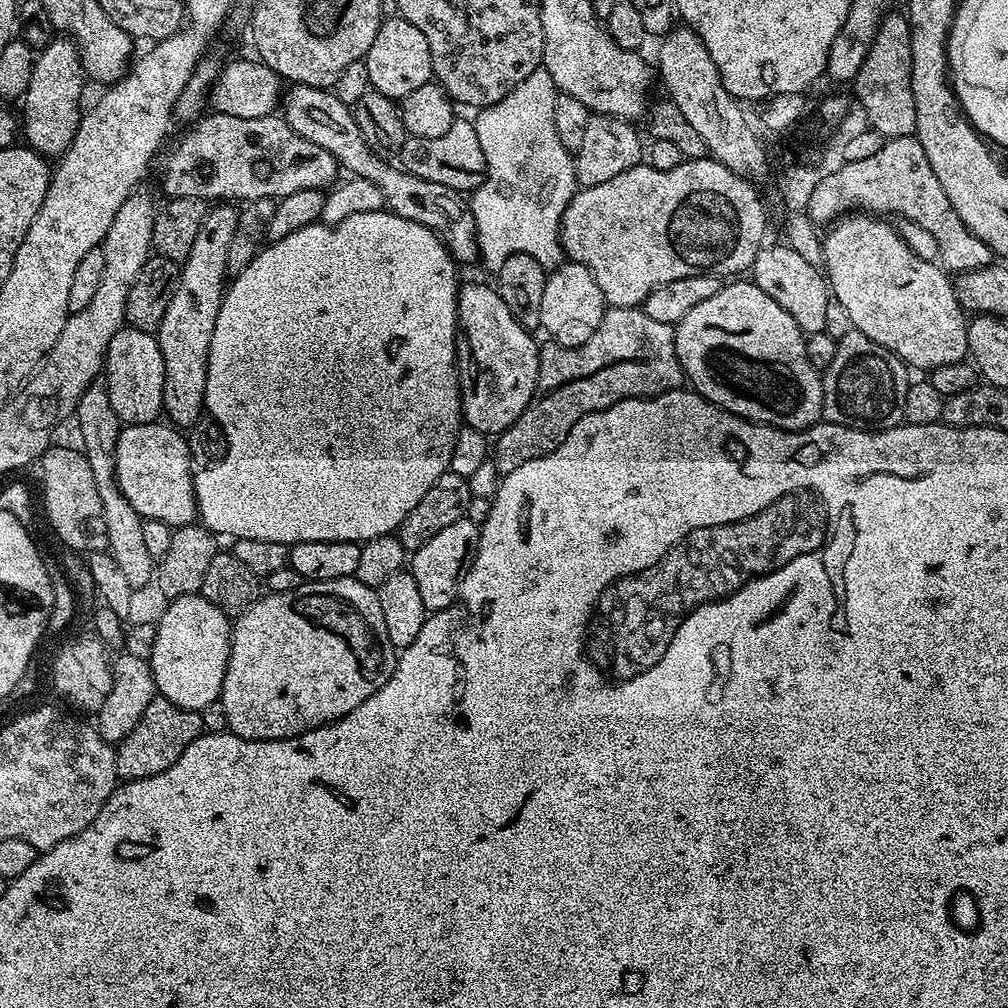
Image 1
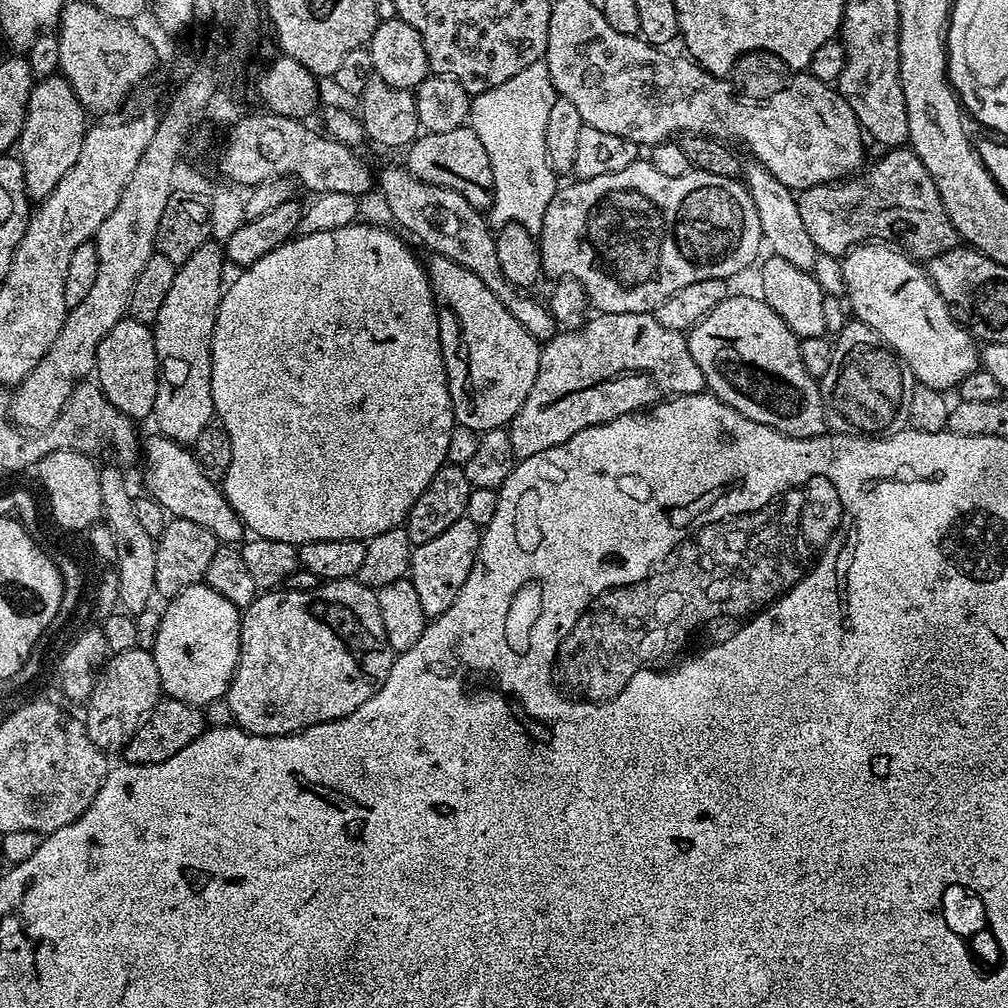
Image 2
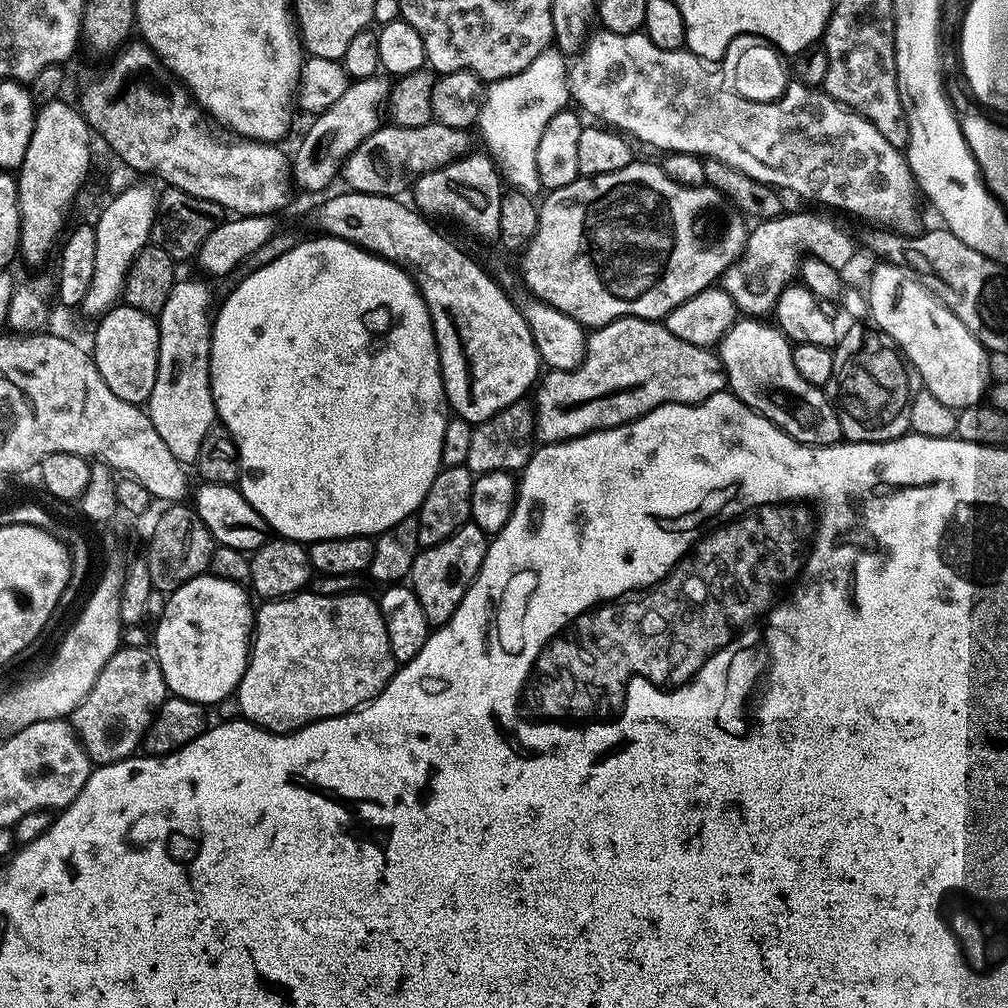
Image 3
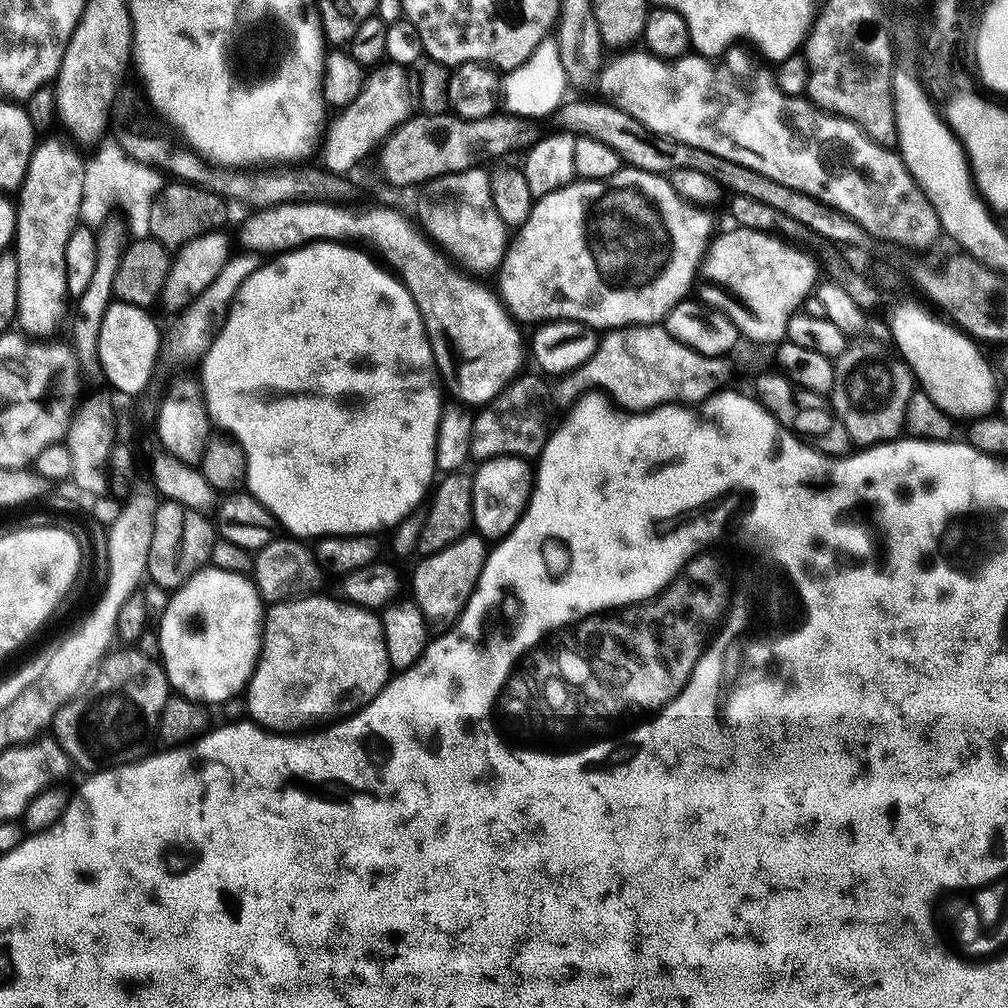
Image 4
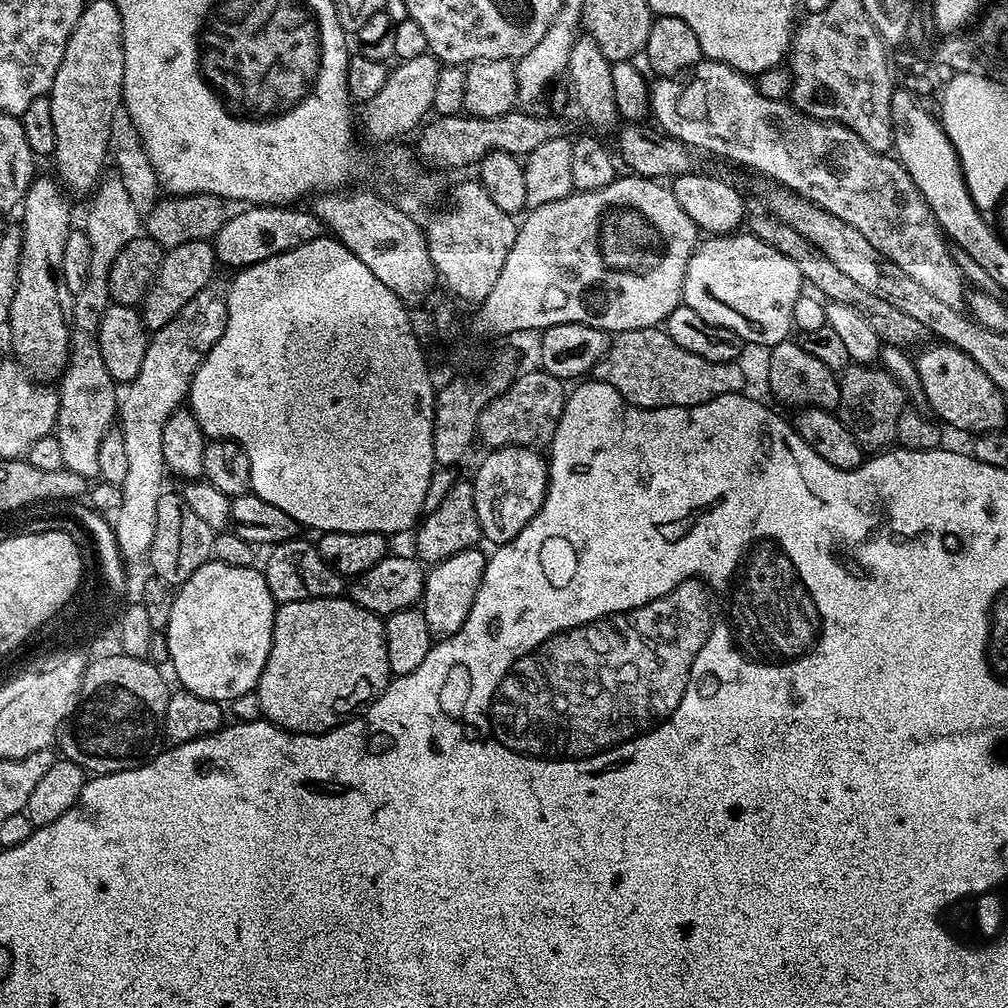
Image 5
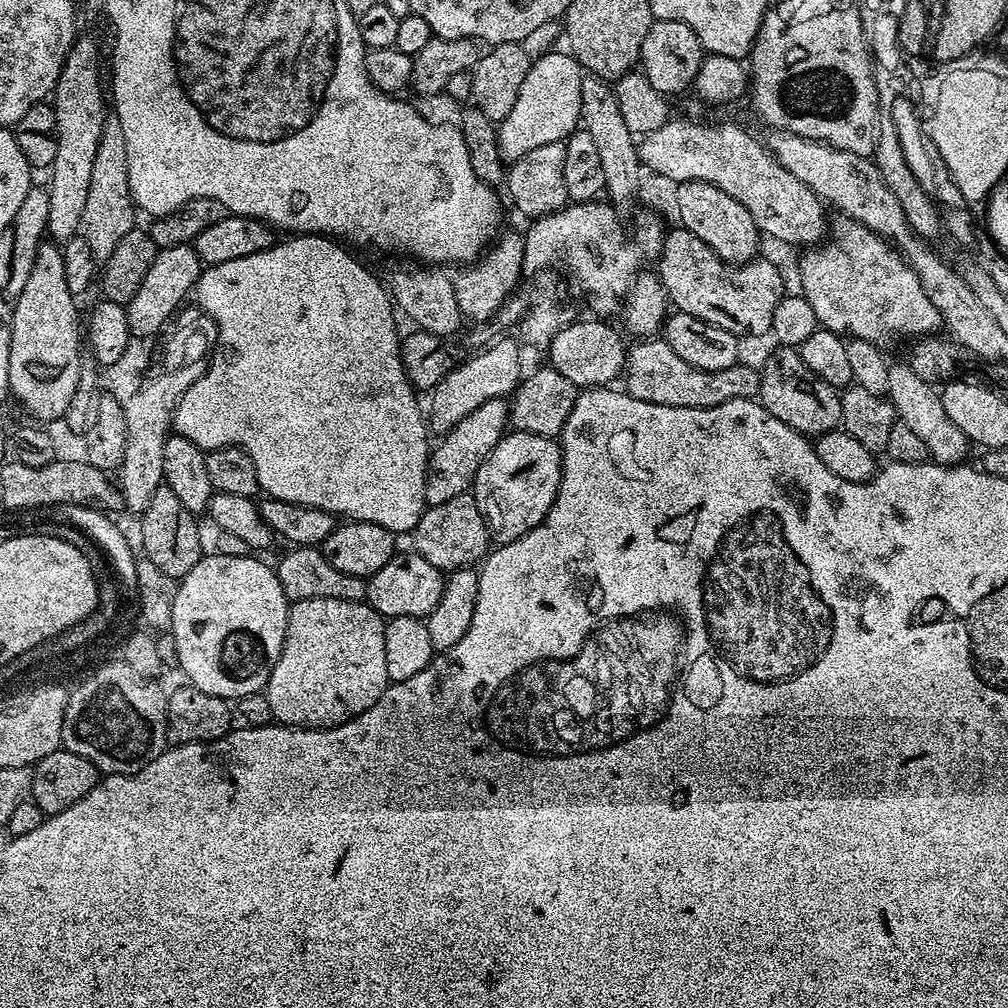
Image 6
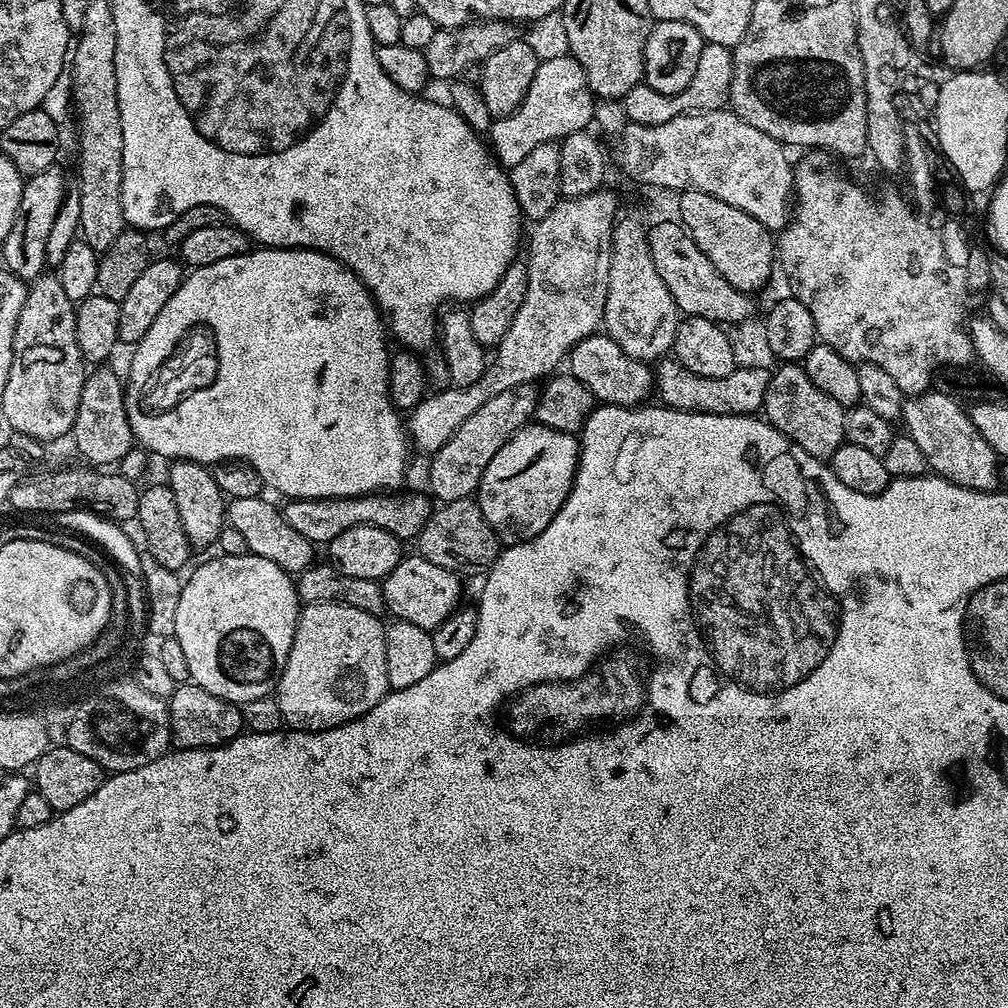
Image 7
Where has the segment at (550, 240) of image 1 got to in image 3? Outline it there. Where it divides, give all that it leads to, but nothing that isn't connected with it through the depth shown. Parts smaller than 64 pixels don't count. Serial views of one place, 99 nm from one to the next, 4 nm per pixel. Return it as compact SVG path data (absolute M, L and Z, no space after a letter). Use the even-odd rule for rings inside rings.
M549 50L538 54L526 70L510 78L491 81L483 93L478 121L483 147L496 161L503 179L507 183L509 180L512 183L509 185L521 194L541 191L536 161L538 141L542 138L542 130L546 130L546 122L569 107L568 65L565 53Z

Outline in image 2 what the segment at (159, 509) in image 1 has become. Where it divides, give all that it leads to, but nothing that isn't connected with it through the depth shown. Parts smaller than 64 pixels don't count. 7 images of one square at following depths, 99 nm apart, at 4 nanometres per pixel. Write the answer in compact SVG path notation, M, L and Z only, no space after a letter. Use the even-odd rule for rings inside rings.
M152 434L145 444L143 441L142 460L144 456L144 484L148 487L145 488L147 495L158 501L169 517L198 522L198 526L206 526L206 530L210 530L210 534L214 534L217 541L228 546L239 545L246 536L243 522L224 497L221 485L202 474L196 459L184 460L184 452L185 445L159 434Z

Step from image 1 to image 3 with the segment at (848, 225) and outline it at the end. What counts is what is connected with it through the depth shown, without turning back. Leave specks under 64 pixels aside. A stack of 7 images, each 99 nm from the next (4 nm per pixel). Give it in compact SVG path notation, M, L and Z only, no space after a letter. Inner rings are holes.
M880 262L876 269L868 276L868 311L870 320L873 320L886 335L887 339L902 353L905 361L920 375L922 388L934 394L939 402L946 407L959 410L969 408L981 403L985 399L986 389L989 387L988 380L988 349L981 346L978 338L958 322L958 318L944 303L932 295L915 275L909 274L905 269L899 268L897 264Z

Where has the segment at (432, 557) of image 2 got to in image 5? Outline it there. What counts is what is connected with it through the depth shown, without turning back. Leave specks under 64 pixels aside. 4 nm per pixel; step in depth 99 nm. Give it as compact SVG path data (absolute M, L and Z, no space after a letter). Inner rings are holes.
M477 546L470 550L462 550L462 554L450 554L450 558L427 569L424 577L422 611L426 618L426 626L430 626L433 641L450 638L458 634L462 626L466 626L466 618L470 618L474 598L478 598L478 590L482 586L482 578L488 565L488 556L482 549L483 547Z

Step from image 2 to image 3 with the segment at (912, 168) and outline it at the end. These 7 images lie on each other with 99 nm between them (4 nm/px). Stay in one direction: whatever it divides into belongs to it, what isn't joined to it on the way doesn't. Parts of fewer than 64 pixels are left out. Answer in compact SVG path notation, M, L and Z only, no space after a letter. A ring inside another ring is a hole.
M796 212L793 216L781 214L775 218L761 219L759 223L757 228L753 227L749 231L740 259L729 266L722 277L722 287L730 294L737 309L752 318L763 317L775 309L781 288L797 275L796 254L800 247L808 248L804 250L822 258L822 262L827 262L837 270L844 270L856 252L851 234L838 221L819 216L816 212Z

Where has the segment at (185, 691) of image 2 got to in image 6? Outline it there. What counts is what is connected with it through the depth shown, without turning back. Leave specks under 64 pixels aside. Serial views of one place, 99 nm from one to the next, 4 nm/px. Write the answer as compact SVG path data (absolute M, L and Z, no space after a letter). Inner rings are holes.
M219 554L201 555L198 563L194 566L194 570L190 570L190 574L186 574L179 581L176 589L176 597L174 598L174 614L172 615L172 626L170 631L177 642L178 665L179 671L184 671L188 675L187 683L198 690L206 690L206 694L214 694L225 698L239 698L249 696L255 692L261 691L267 685L270 674L274 670L274 666L278 662L278 658L282 654L282 646L284 645L284 635L286 634L286 626L288 625L288 610L290 601L287 594L282 590L282 586L276 577L275 567L270 563L263 564L260 560L255 560L252 554L247 556L222 556Z

